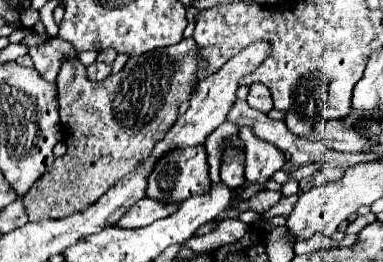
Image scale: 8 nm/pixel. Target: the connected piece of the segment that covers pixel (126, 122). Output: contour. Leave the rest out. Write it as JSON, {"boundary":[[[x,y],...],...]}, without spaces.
{"boundary":[[[182,40],[170,48],[156,48],[142,56],[130,56],[126,66],[108,76],[102,82],[94,82],[88,78],[86,68],[80,60],[66,60],[62,70],[56,78],[58,84],[58,102],[60,102],[60,120],[64,130],[64,142],[68,146],[66,154],[54,158],[48,172],[44,172],[32,188],[24,194],[24,210],[28,220],[42,220],[42,218],[66,218],[82,208],[88,208],[114,184],[126,176],[126,172],[134,170],[134,164],[150,152],[150,148],[162,140],[170,124],[178,118],[178,106],[190,98],[190,84],[194,84],[194,40]]]}

